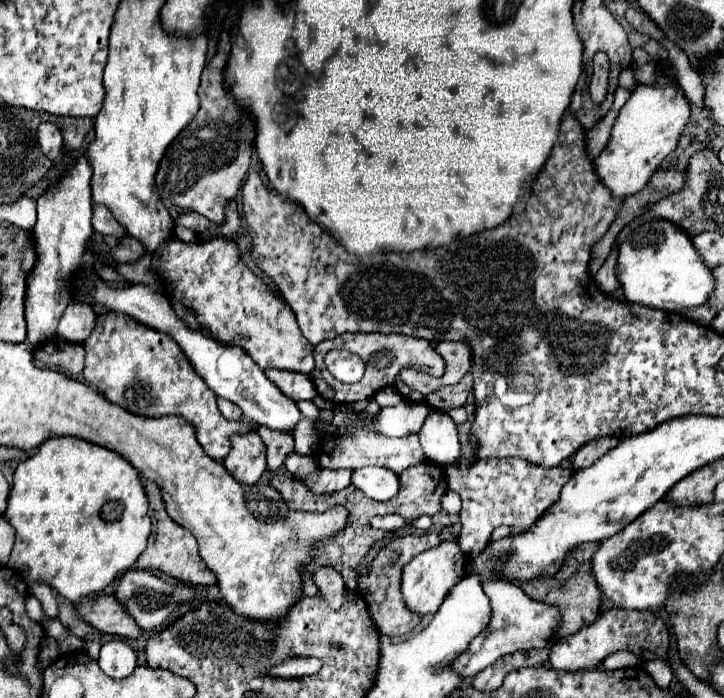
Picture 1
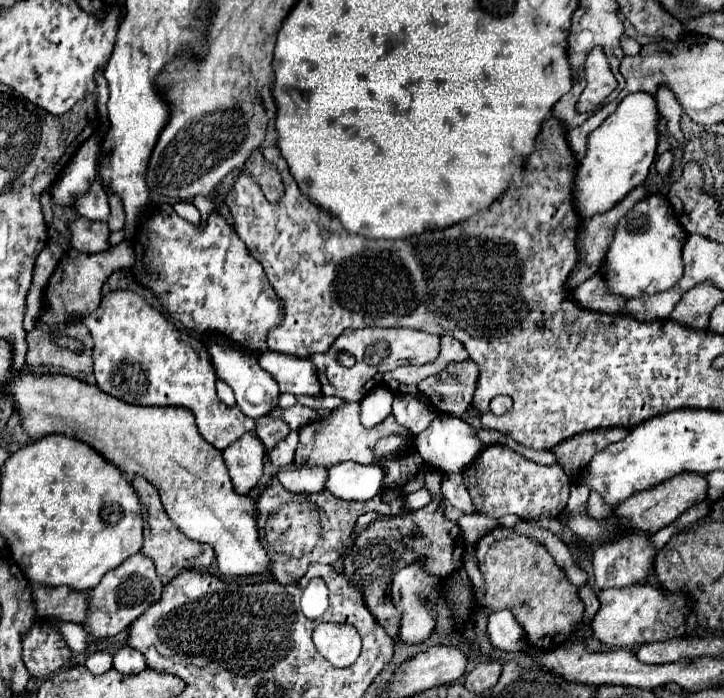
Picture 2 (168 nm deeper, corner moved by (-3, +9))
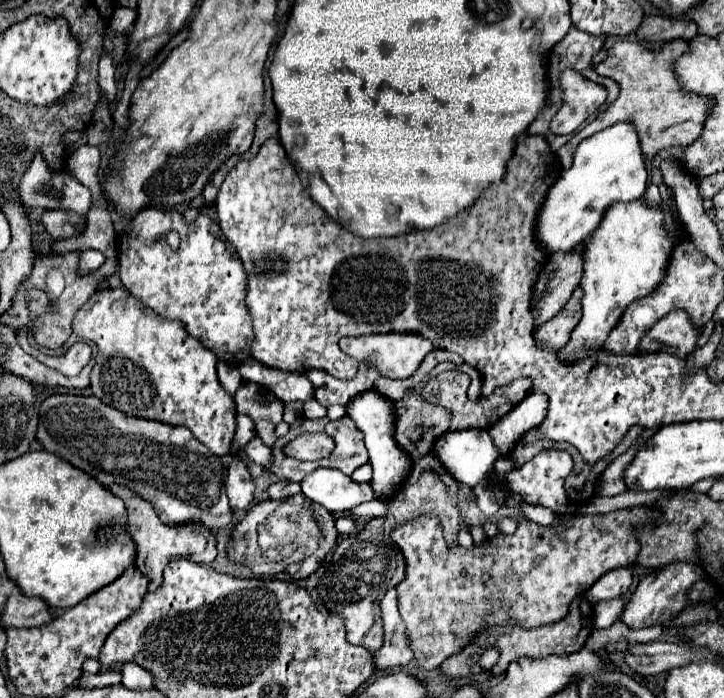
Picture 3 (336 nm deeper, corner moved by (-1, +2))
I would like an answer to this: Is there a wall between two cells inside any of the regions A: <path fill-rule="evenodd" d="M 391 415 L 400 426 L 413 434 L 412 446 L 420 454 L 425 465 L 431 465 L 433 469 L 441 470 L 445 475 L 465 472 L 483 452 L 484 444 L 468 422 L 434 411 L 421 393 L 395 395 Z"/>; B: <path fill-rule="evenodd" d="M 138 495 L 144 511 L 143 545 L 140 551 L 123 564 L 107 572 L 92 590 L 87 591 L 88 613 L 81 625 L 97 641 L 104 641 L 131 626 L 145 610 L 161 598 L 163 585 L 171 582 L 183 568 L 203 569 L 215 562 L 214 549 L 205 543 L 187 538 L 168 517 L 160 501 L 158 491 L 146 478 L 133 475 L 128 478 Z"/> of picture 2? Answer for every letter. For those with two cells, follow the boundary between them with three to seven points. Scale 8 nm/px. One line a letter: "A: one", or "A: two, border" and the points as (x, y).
A: two, border (436, 412), (434, 418), (427, 426), (413, 437)
B: two, border (139, 552), (142, 552), (151, 560), (155, 573), (163, 584)

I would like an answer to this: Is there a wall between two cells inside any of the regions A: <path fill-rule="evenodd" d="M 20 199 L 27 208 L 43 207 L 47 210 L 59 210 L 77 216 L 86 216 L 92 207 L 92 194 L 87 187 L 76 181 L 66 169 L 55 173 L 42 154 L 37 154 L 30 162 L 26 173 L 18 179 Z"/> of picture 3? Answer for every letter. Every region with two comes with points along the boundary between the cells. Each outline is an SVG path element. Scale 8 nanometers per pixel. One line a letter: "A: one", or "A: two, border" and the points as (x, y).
A: one

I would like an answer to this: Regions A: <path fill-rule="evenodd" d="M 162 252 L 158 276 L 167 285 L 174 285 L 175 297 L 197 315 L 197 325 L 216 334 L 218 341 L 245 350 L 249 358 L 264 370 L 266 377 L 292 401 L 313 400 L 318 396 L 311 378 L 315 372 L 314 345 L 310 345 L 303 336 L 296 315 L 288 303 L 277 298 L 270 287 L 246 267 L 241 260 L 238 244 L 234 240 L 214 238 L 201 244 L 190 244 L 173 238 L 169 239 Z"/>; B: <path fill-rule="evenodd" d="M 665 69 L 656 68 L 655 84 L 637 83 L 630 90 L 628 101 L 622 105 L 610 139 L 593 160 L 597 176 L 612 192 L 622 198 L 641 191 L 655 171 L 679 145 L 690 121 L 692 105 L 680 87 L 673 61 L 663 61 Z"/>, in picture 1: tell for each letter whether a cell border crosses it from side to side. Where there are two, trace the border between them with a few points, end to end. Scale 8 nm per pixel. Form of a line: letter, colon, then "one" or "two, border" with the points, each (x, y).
A: two, border (264, 370), (268, 367), (281, 368), (303, 372), (310, 377)
B: one

